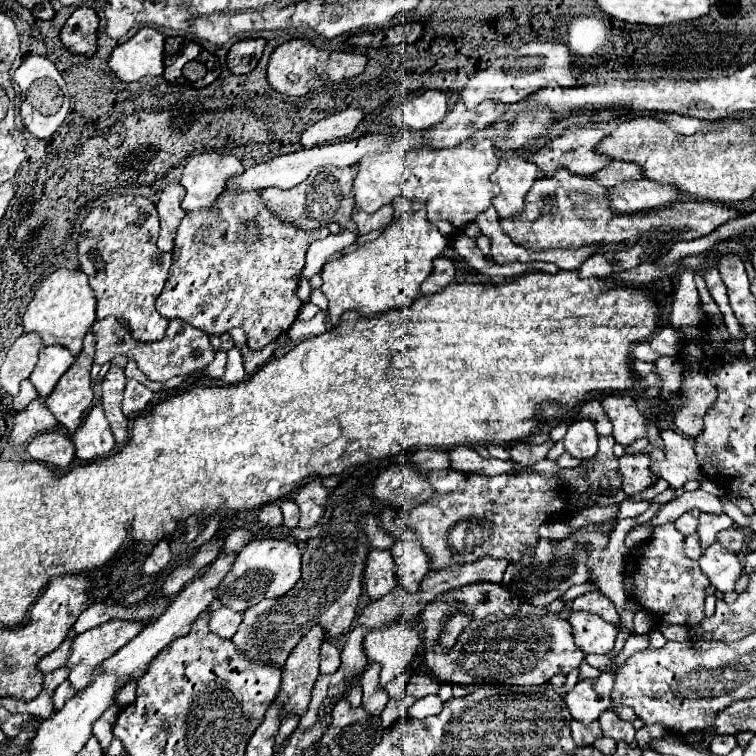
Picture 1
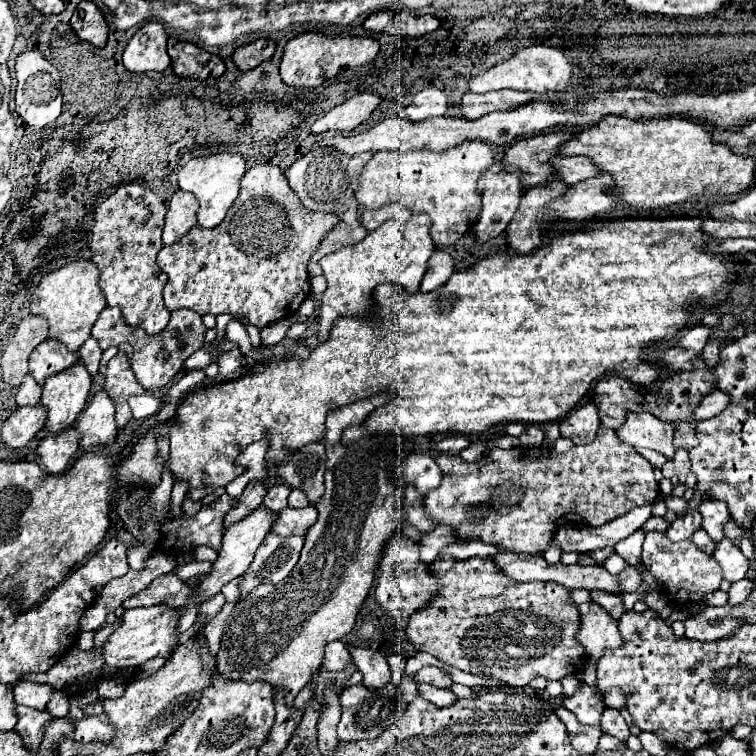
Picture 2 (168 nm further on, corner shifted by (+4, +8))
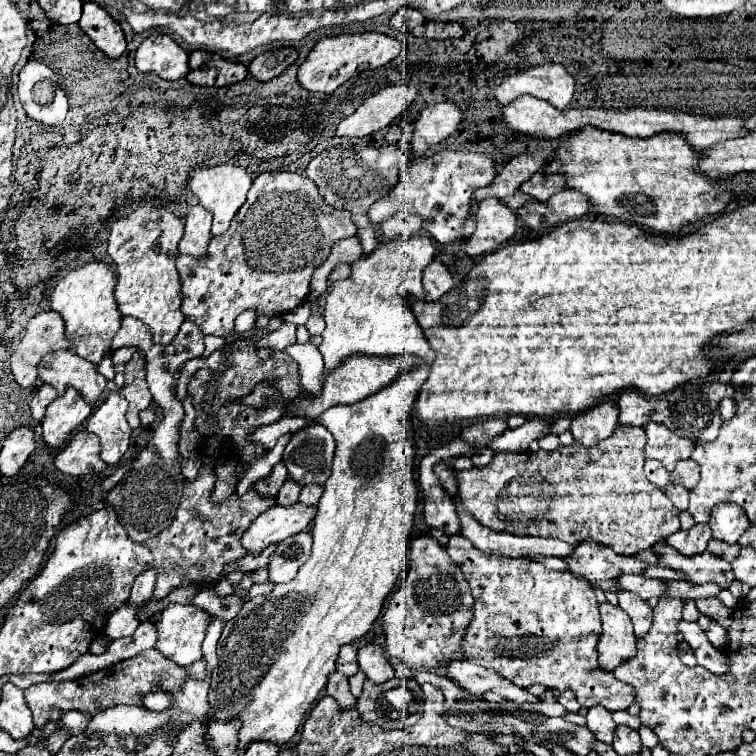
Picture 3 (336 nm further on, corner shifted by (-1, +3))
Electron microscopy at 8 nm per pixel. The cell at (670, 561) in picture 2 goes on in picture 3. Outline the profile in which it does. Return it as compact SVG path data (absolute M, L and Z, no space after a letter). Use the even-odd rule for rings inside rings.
M658 541L654 549L660 553L660 565L674 567L678 571L684 571L690 577L690 583L704 585L704 583L716 583L720 587L728 587L734 581L734 573L730 563L726 563L720 557L714 557L710 551L704 551L696 557L682 557L672 547L666 545L666 541Z

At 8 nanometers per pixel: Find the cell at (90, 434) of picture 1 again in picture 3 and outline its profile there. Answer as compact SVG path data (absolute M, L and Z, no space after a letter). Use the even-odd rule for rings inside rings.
M112 393L94 409L86 423L86 429L100 437L100 457L108 465L116 465L130 445L132 429L124 417L126 409L126 399L120 393Z

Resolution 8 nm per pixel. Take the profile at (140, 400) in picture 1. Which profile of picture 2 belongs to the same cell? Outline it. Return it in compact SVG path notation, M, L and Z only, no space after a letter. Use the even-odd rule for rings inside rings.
M145 392L139 396L129 396L129 406L131 406L133 418L149 418L157 414L161 402L151 392Z

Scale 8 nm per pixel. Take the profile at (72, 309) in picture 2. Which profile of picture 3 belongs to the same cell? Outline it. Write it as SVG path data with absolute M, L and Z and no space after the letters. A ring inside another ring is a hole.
M94 261L62 277L52 293L52 309L64 317L66 335L72 341L74 351L92 363L100 363L102 357L110 353L110 341L114 339L114 333L120 329L122 323L122 313L118 311L114 301L116 283L118 279L112 267Z

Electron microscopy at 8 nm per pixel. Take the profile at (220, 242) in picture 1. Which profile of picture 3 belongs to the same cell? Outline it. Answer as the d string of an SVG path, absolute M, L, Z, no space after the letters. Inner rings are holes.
M262 173L254 179L252 189L248 193L246 203L240 207L238 215L234 217L234 235L226 247L222 261L212 261L206 257L198 261L188 255L178 257L178 273L182 279L182 313L194 321L204 335L220 335L226 337L234 331L234 319L246 311L256 309L262 313L286 313L296 309L310 291L310 277L316 267L320 267L336 241L356 235L356 225L350 221L350 211L334 209L322 201L318 187L314 181L298 173Z

